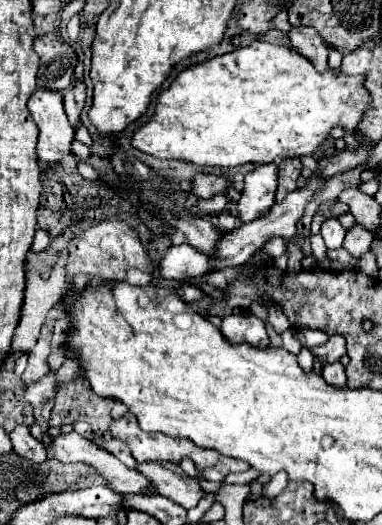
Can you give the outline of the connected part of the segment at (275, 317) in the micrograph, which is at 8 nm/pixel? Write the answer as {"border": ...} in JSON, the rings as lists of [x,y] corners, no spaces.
{"border":[[[268,309],[268,319],[270,319],[270,325],[274,327],[274,331],[278,333],[278,335],[282,335],[286,329],[290,329],[290,325],[288,325],[288,319],[280,313],[280,309]]]}

